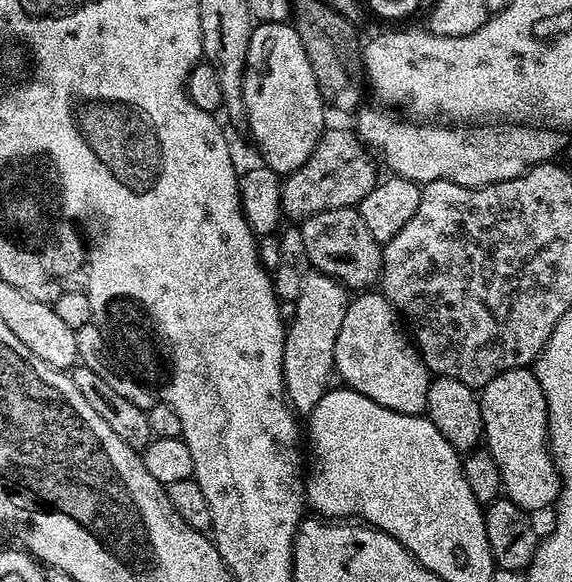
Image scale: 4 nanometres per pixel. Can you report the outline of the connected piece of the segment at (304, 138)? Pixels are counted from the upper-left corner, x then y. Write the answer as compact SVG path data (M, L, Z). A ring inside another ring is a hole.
M291 23L256 24L244 71L244 115L246 125L260 147L260 156L264 159L261 161L281 174L298 170L310 158L325 132L324 111L326 105L314 78L314 66L310 66L310 58L306 58L306 46L302 46L302 38L298 38L295 27Z

